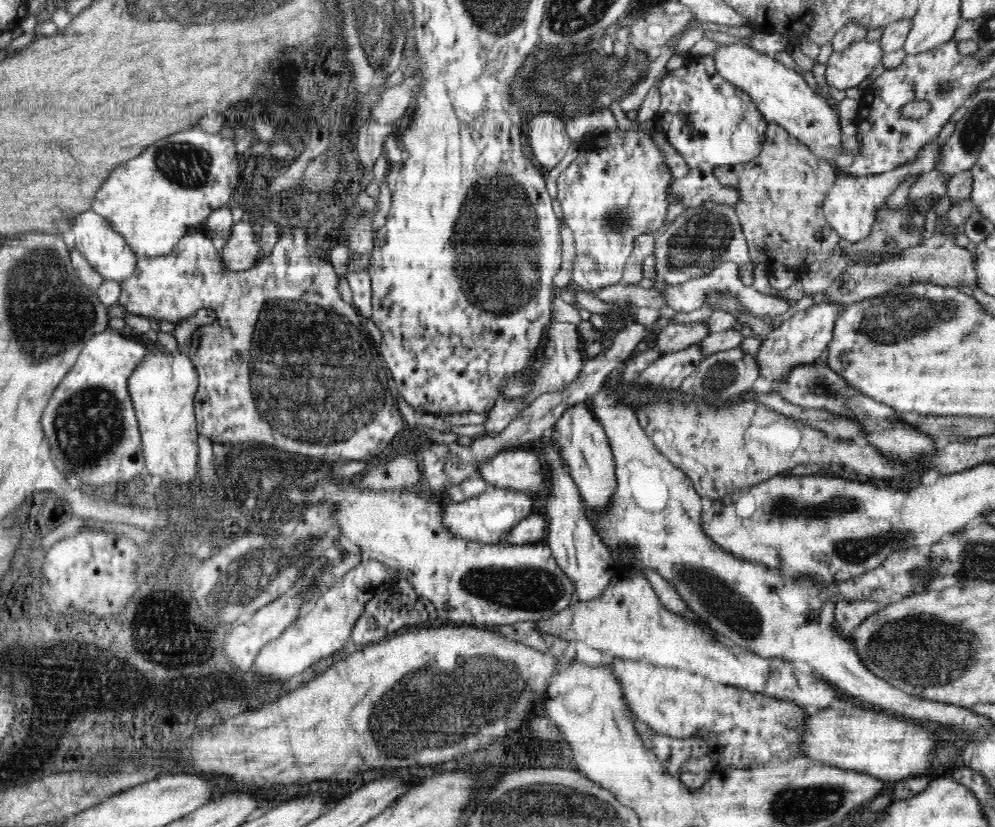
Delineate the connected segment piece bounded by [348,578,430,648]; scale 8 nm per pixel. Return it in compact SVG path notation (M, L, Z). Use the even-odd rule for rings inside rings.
M406 578L400 579L387 589L375 592L375 595L364 605L363 613L356 619L355 625L352 627L352 634L350 634L348 642L352 640L354 644L360 644L358 648L362 648L384 641L398 632L427 626L428 620L430 620L430 614L422 603L422 598L416 594Z

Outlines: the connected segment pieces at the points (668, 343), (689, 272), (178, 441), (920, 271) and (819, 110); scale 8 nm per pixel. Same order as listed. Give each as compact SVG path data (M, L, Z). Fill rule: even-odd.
M692 322L688 324L670 324L658 330L650 347L658 347L664 354L674 354L704 340L710 334L708 323Z
M706 201L696 207L686 207L662 233L655 235L655 277L654 280L642 280L642 284L646 284L646 288L654 288L656 284L676 286L710 274L710 269L720 262L745 265L750 260L747 244L734 206Z
M200 308L187 319L182 319L175 324L174 335L178 342L179 350L172 354L164 354L157 350L149 352L140 366L132 372L128 380L128 391L135 408L135 416L138 418L139 430L141 433L142 450L145 466L152 474L152 481L172 480L177 484L191 484L196 480L199 472L198 455L199 445L197 444L197 421L195 418L195 396L199 386L198 373L196 367L192 365L190 359L190 340L192 334L200 328L212 324L215 321L216 312L212 309Z
M946 217L936 219L936 228L933 236L920 246L903 250L899 258L875 265L862 265L850 262L843 274L840 274L824 294L830 303L844 303L848 306L856 301L879 297L896 286L912 283L932 283L942 286L960 288L969 286L976 289L976 269L974 269L974 253L956 244L956 225L946 222ZM946 225L950 227L946 227Z
M720 44L710 57L714 59L716 71L726 81L740 87L750 95L767 122L774 122L800 139L818 159L832 162L842 154L842 130L840 113L812 89L803 75L786 68L774 57L756 52L741 44Z

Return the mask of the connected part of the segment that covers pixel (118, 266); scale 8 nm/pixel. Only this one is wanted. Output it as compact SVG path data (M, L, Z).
M90 208L75 216L71 229L75 234L75 248L84 255L84 258L106 282L113 280L121 283L134 274L137 265L136 253L131 246L128 246L126 239L119 232L112 230L105 218Z

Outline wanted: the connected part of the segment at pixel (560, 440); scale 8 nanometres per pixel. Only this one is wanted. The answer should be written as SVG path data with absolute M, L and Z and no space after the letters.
M586 403L570 406L546 437L550 437L550 441L560 451L560 457L564 459L570 476L574 477L574 483L578 486L588 510L604 510L608 504L612 504L612 496L617 488L614 455L606 432L586 407Z

